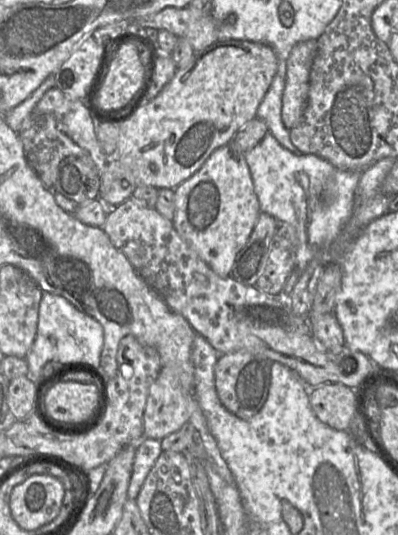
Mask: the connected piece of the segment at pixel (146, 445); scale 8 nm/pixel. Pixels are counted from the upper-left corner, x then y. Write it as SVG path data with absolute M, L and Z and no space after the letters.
M144 437L138 442L127 492L129 499L137 498L147 475L162 452L160 440Z

